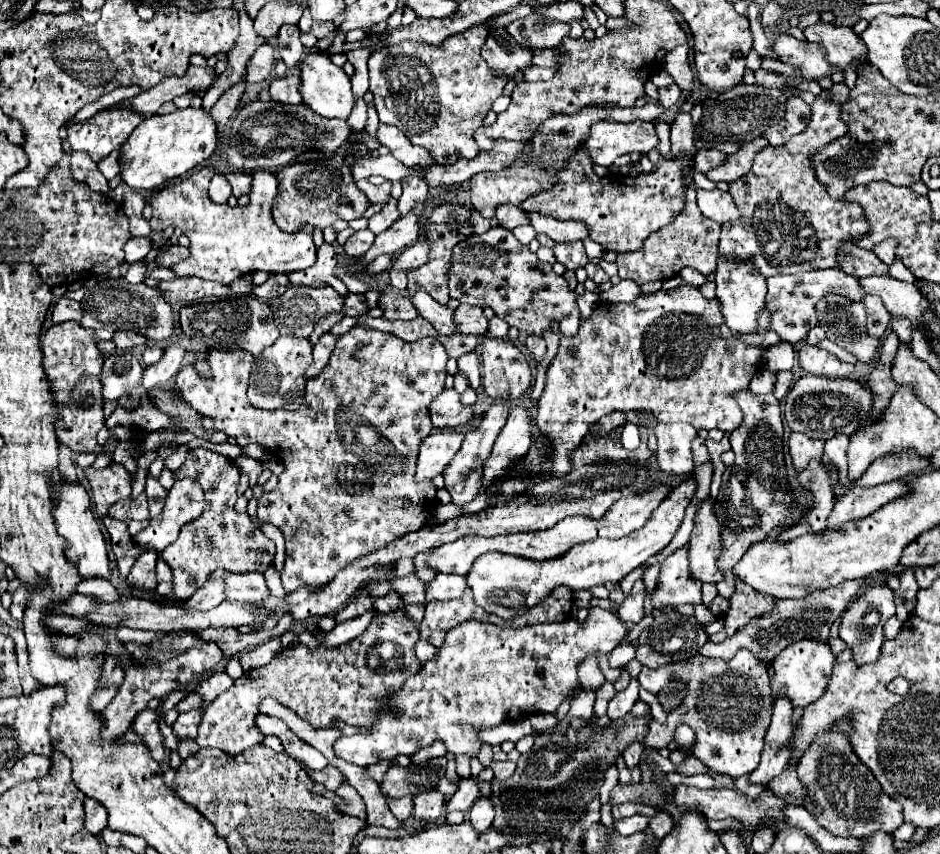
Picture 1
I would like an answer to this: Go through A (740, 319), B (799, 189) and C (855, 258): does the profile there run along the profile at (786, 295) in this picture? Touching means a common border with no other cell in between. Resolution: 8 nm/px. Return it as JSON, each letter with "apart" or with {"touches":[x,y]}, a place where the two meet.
{"A":{"touches":[766,292]},"B":{"touches":[802,271]},"C":{"touches":[848,274]}}

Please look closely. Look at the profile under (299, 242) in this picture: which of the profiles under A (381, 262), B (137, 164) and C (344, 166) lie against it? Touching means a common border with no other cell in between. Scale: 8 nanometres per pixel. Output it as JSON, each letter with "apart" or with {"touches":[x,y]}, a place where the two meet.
{"A":"apart","B":{"touches":[160,185]},"C":{"touches":[272,215]}}

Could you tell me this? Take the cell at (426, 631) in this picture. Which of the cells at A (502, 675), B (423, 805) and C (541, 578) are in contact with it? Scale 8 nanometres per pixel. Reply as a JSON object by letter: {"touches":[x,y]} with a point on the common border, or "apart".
{"A":{"touches":[463,622]},"B":"apart","C":{"touches":[481,606]}}

